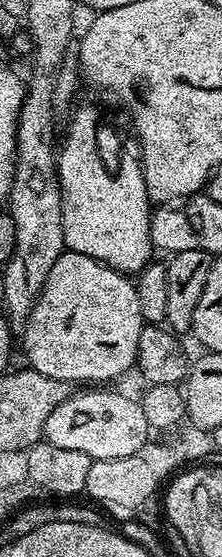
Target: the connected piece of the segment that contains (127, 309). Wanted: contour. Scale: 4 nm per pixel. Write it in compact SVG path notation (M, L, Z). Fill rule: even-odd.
M65 251L58 263L50 267L50 275L46 275L40 297L30 311L28 321L22 326L27 364L42 375L50 375L50 379L108 383L104 381L112 381L135 366L138 339L145 324L142 307L138 307L138 291L131 276L114 271L98 259L90 259L90 255Z

